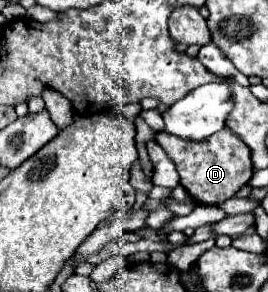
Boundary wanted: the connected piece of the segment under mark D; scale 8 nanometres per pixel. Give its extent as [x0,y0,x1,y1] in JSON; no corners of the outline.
[156,129,252,205]

